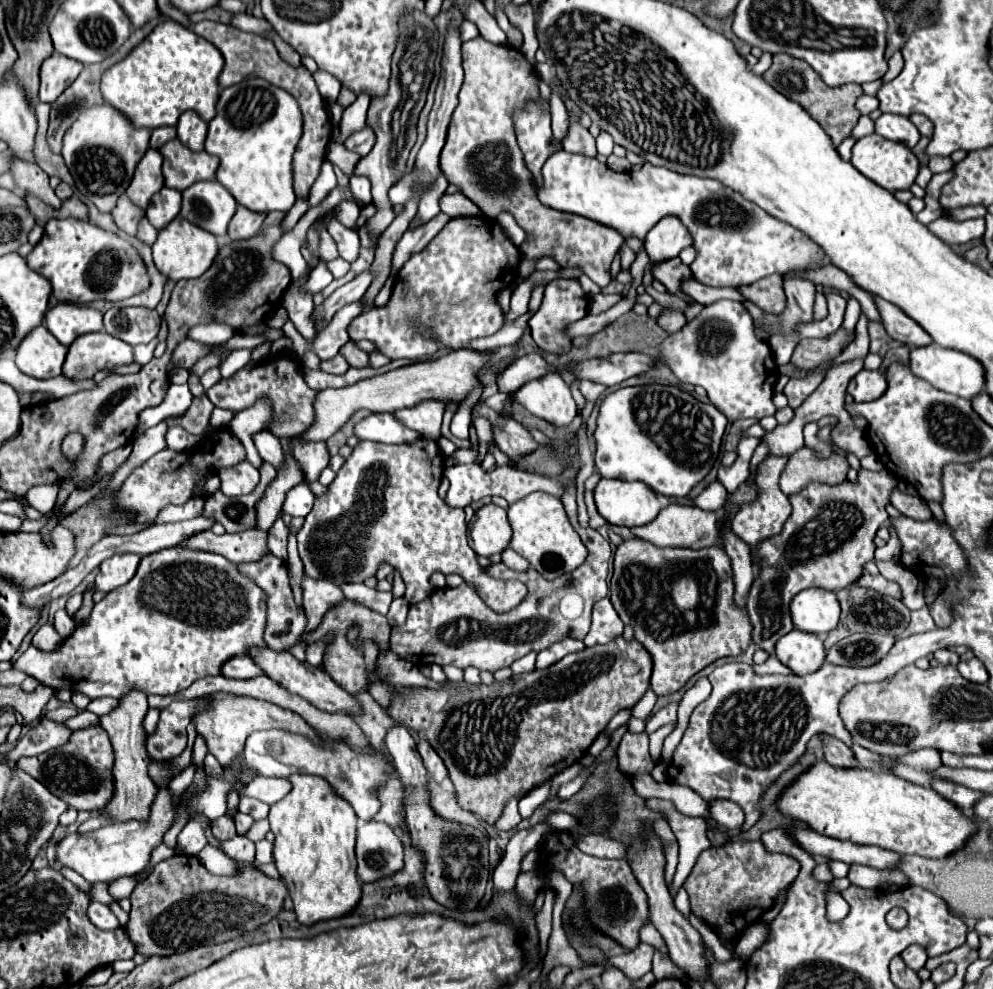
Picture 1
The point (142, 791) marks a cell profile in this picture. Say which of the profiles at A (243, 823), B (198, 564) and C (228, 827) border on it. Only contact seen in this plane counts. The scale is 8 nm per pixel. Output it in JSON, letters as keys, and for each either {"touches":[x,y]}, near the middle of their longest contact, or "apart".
{"A":"apart","B":{"touches":[131,690]},"C":"apart"}

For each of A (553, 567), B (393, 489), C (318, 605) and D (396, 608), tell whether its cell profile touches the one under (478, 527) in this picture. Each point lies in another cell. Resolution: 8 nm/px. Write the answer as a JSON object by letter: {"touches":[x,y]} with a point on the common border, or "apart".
{"A":{"touches":[510,527]},"B":{"touches":[472,549]},"C":"apart","D":"apart"}

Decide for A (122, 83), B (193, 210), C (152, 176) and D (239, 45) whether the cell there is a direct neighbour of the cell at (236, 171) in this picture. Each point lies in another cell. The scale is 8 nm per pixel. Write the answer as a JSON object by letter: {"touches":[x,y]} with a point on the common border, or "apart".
{"A":{"touches":[215,106]},"B":{"touches":[227,190]},"C":"apart","D":{"touches":[298,107]}}

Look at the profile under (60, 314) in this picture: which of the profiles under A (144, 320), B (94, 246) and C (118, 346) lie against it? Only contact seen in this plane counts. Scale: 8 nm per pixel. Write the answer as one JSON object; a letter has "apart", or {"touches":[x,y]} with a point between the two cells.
{"A":{"touches":[103,321]},"B":{"touches":[73,303]},"C":{"touches":[85,334]}}

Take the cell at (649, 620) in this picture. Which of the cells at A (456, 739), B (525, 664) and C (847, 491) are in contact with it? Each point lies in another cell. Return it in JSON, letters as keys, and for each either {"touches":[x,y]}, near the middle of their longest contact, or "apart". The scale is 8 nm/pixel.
{"A":{"touches":[649,656]},"B":"apart","C":{"touches":[750,623]}}

